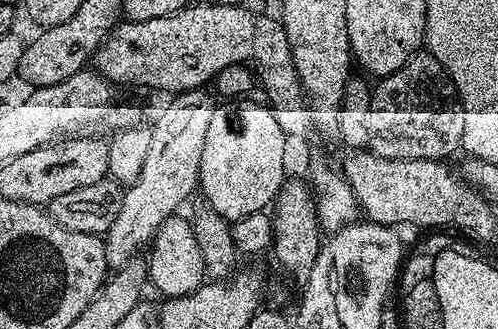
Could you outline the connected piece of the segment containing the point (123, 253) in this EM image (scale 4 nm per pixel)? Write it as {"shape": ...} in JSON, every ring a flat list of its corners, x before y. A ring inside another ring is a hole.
{"shape":[[202,88,200,90,186,90,185,93,179,94,168,99,169,103,166,104,165,107,161,110,161,115,158,116,157,119,154,120,153,126,150,125,148,127,149,135,151,136,151,144,147,147,147,157,143,160,143,172,139,172,139,180,135,180,130,184,129,187,122,193,121,195,121,203,119,204,119,212,115,215,115,220,111,224,111,228,105,233,103,236,103,241,105,243,105,260,106,263,110,267,120,268,127,265,128,262,131,261,132,258,138,257,141,245,144,247,150,239,152,239,153,235,156,234,157,229,163,225,171,217,174,217,178,213,177,210,181,205,184,204,185,201,188,200,192,194,195,194,195,191,198,189,197,177,199,176,199,160,203,160,203,144,207,144,207,128,211,125,211,116,213,115,213,111,215,109,215,103,213,103,214,95,210,93,208,94,208,89]]}

